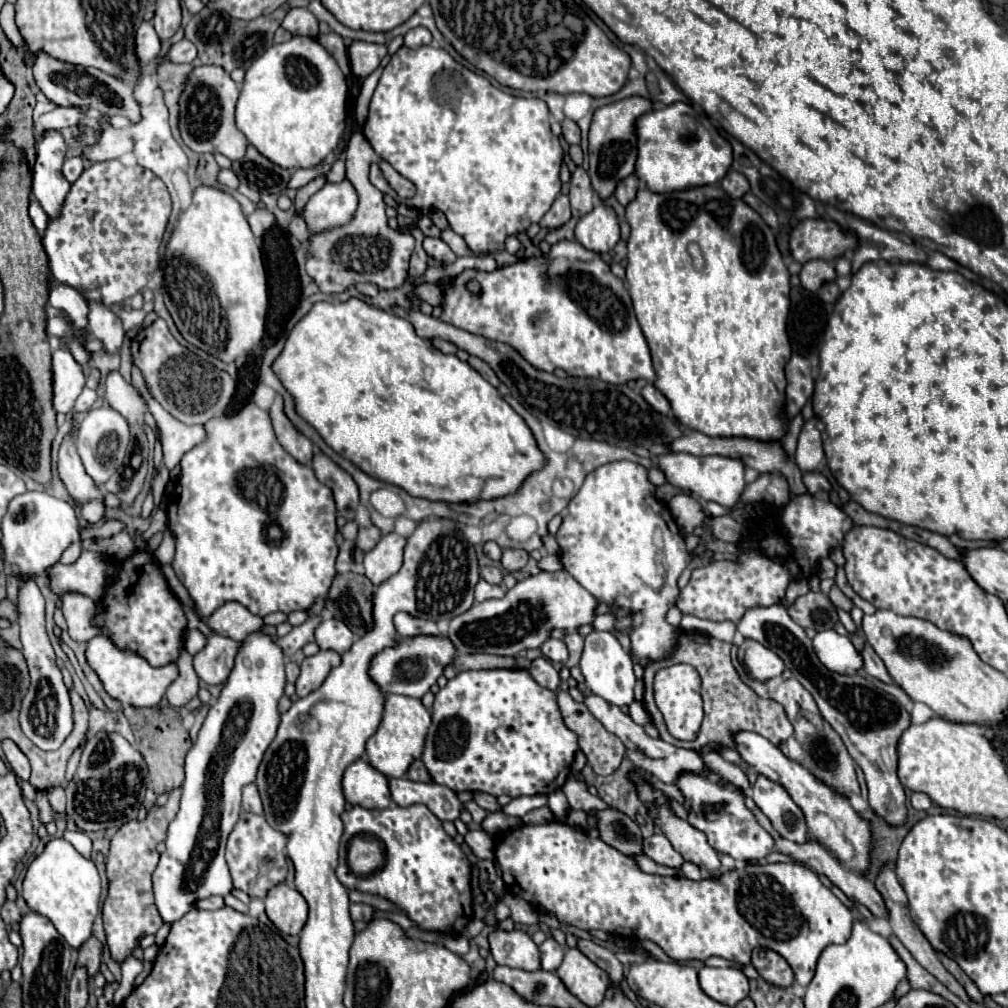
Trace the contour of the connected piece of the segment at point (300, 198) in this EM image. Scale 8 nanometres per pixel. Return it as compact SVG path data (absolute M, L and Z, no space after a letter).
M318 177L317 179L314 179L313 181L308 183L305 187L297 190L295 196L295 213L303 209L309 201L310 197L317 191L319 191L319 189L321 189L326 182L326 177Z

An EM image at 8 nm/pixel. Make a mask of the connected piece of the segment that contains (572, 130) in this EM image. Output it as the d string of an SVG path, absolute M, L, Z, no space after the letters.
M565 119L561 125L563 125L563 137L567 143L579 143L581 141L581 133L579 133L579 127L575 121Z

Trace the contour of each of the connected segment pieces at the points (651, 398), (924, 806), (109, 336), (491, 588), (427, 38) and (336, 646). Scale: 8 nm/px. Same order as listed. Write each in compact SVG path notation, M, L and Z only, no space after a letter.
M645 385L643 391L641 391L641 395L645 397L645 401L647 401L655 411L659 411L659 413L663 413L663 415L669 413L671 405L669 405L667 397L665 397L655 385Z
M913 793L911 795L911 805L915 807L915 809L919 809L919 811L927 811L927 809L931 809L931 799L925 795L925 793Z
M89 303L89 333L103 343L103 349L111 355L119 353L125 329L115 313L101 303Z
M479 581L475 587L475 601L487 601L487 599L501 599L505 595L505 589L501 585L491 585L487 581Z
M415 27L405 35L405 47L409 49L417 49L421 45L429 45L431 43L431 33L425 27Z
M327 619L315 629L315 641L321 649L333 649L337 653L345 653L353 645L353 633L343 621Z

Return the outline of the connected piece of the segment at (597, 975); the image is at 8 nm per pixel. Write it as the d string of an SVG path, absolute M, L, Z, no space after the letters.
M569 949L565 953L557 975L565 983L565 987L589 1007L601 1005L601 1001L605 999L605 991L613 987L613 981L609 981L605 969L593 963L579 949Z

